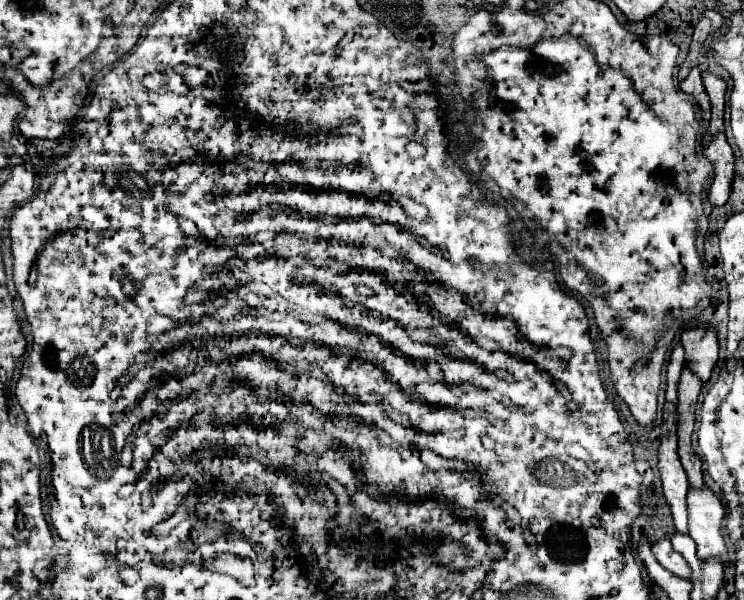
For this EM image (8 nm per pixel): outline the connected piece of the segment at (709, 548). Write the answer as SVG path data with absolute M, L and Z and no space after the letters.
M703 487L701 491L689 489L687 493L689 507L689 537L697 543L699 559L727 559L727 545L721 531L725 509L721 501Z

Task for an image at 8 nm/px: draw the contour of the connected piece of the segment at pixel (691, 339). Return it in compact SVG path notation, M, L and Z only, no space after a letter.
M689 329L681 335L681 345L685 349L685 367L699 377L701 383L707 383L717 361L717 331L715 329Z

